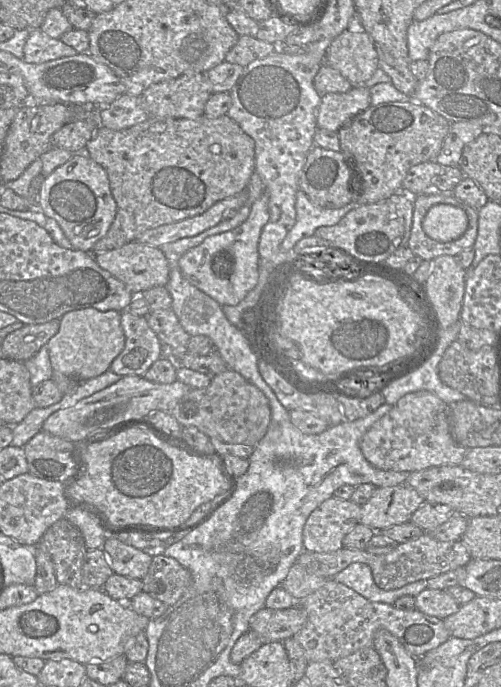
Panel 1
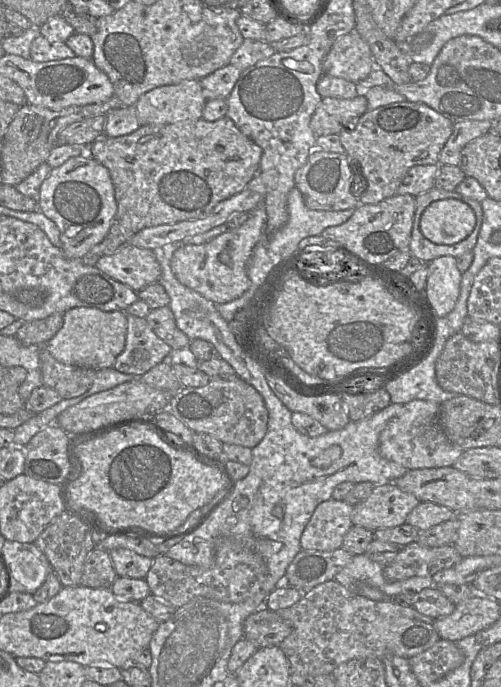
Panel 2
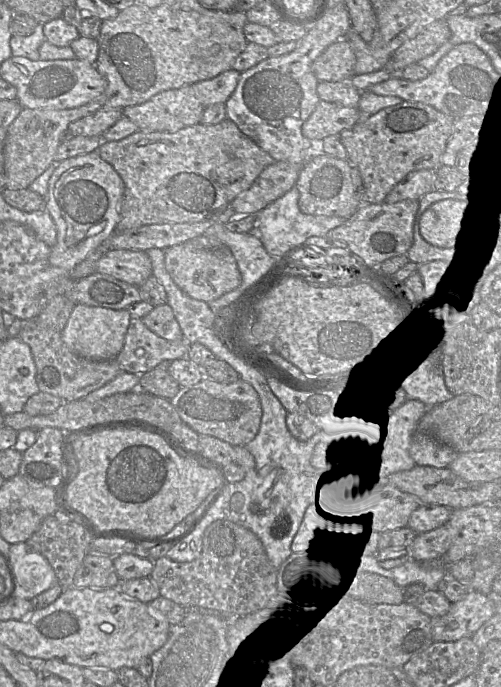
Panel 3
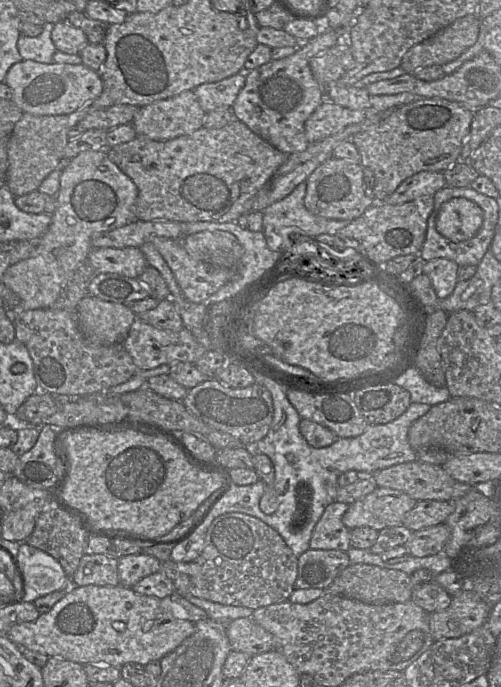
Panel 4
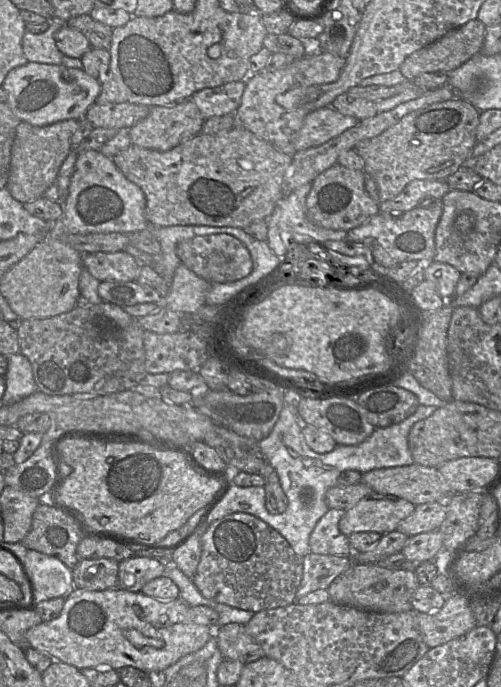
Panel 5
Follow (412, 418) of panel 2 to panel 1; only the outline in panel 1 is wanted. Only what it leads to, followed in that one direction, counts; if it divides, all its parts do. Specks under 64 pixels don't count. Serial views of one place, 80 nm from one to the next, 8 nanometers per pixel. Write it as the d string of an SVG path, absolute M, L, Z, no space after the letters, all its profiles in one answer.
M429 391L410 392L402 396L394 405L392 405L391 409L388 412L386 412L365 432L365 434L360 439L359 446L366 460L374 467L381 470L408 471L408 472L420 471L434 466L460 465L467 451L469 449L472 449L472 448L466 448L455 441L450 432L449 405L446 404L444 401L442 401L434 393Z

